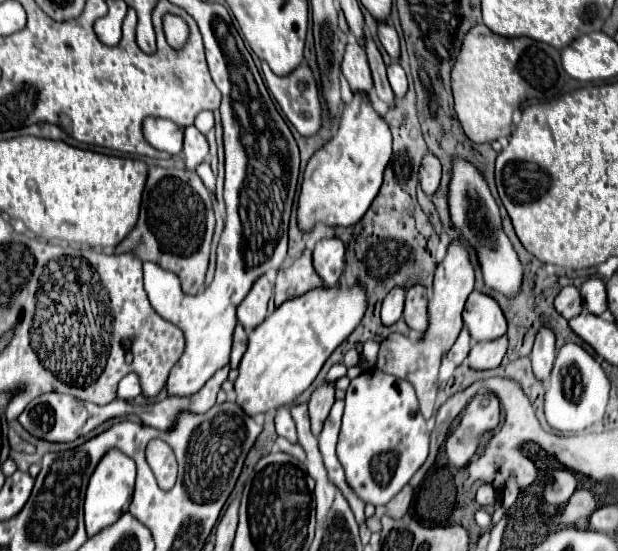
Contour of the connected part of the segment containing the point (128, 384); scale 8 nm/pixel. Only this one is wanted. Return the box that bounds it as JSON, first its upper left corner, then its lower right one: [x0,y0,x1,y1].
[117,372,141,400]

